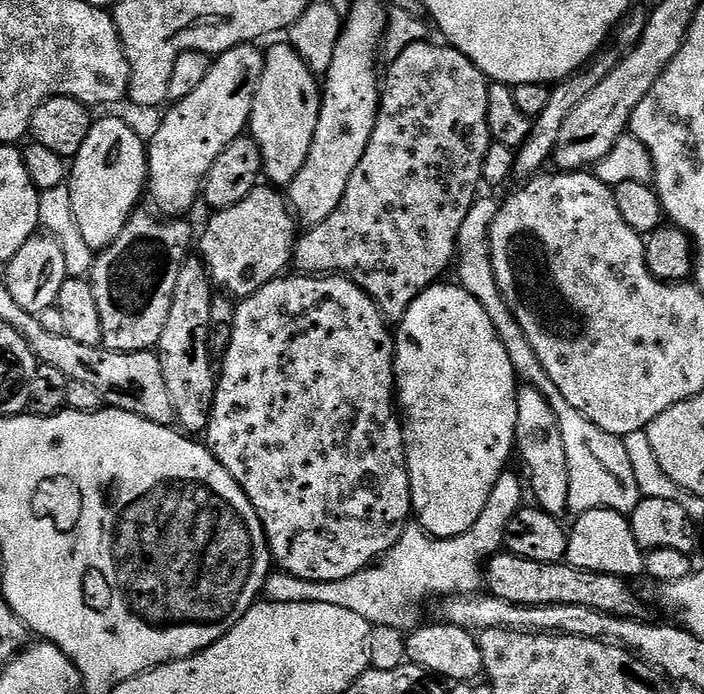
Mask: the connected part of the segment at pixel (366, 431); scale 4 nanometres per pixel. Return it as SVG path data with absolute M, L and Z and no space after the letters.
M304 274L288 275L270 281L262 286L262 290L243 297L236 304L230 346L222 357L224 369L221 367L218 372L212 416L208 419L206 446L218 458L218 462L226 466L230 478L242 486L246 498L250 498L250 506L254 506L264 527L273 565L279 571L294 574L294 578L302 578L306 582L338 582L358 574L389 552L394 542L402 538L413 515L408 459L404 453L404 426L394 403L396 342L393 329L380 312L380 307L347 276L316 274L309 278Z

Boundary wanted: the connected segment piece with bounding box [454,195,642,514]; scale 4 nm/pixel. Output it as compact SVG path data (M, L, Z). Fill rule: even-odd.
M481 195L472 203L470 214L466 214L466 222L462 222L462 230L456 239L456 261L454 272L457 272L460 287L466 289L478 302L482 302L482 310L490 314L490 322L494 322L494 330L506 346L506 354L510 354L510 362L514 366L517 377L527 387L537 388L550 402L554 414L558 414L558 426L562 430L562 442L566 442L566 462L570 470L570 498L568 512L579 514L590 510L614 510L630 514L641 500L638 481L634 478L634 469L630 467L630 458L626 455L626 446L621 437L610 434L594 422L586 419L581 412L574 410L566 398L562 398L562 390L550 382L550 374L538 362L538 354L534 354L534 346L530 346L530 338L522 334L522 326L518 326L518 318L510 310L510 306L502 298L498 290L498 282L492 269L492 251L488 249L488 231L496 217L497 201Z

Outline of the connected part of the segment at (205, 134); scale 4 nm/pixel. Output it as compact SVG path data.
M255 43L240 44L215 57L194 94L175 101L164 121L147 141L147 191L168 218L180 218L201 199L204 179L214 166L218 154L238 137L245 135L248 119L254 106L254 94L264 69L264 52Z

